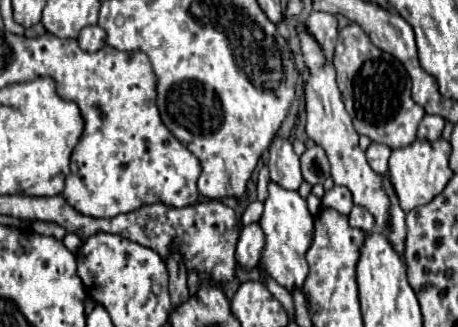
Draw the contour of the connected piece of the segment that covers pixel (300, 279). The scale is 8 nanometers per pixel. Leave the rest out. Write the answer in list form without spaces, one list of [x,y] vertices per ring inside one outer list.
[[[270,183],[260,227],[266,233],[266,247],[260,259],[262,267],[268,271],[268,275],[274,281],[278,281],[288,291],[294,291],[294,289],[302,291],[308,279],[306,251],[310,249],[312,239],[314,239],[314,217],[308,211],[306,199],[302,199],[298,191],[288,191],[280,185]]]

